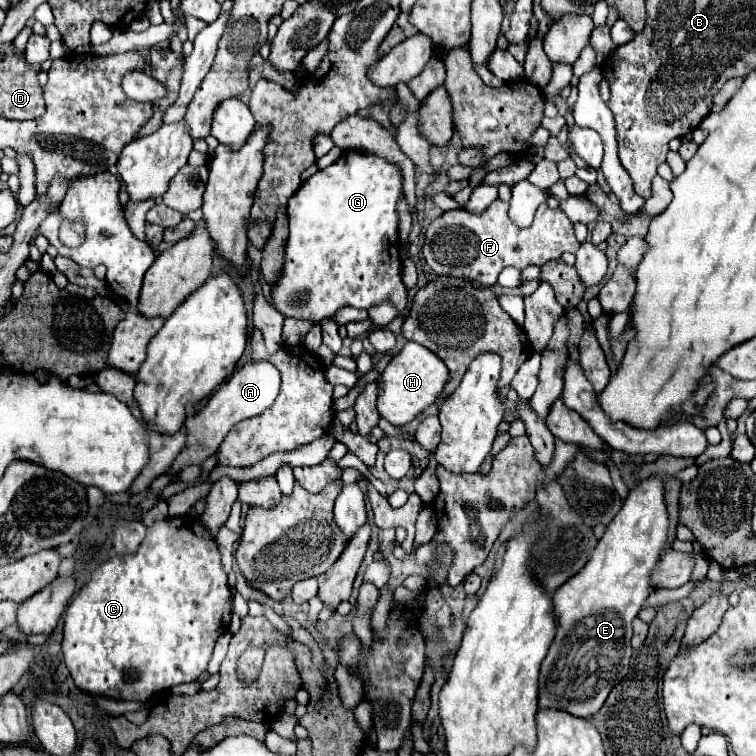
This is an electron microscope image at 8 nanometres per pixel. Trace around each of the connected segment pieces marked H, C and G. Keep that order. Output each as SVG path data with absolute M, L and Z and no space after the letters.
M409 342L385 368L379 382L377 394L377 410L379 416L385 418L393 426L405 426L413 418L417 418L427 406L431 406L441 394L447 382L449 370L447 366L425 346Z
M193 516L155 522L135 554L99 564L65 612L63 658L77 688L115 700L143 702L155 692L183 682L195 682L211 660L213 646L227 632L231 620L231 592L215 540Z
M349 150L349 152L343 152L343 156L341 156L335 164L331 164L331 166L327 166L327 168L323 168L323 170L315 172L309 180L305 180L305 182L299 186L299 190L291 196L291 202L287 204L287 216L289 216L289 238L287 238L287 246L285 246L285 264L283 264L283 270L281 270L281 274L279 274L279 278L277 278L277 282L271 286L271 304L273 304L273 308L275 308L277 312L281 312L285 318L307 320L307 322L313 322L313 324L321 322L323 318L331 318L331 316L333 316L339 308L343 308L343 306L353 306L353 308L365 308L365 310L369 310L369 308L373 308L373 306L377 306L377 304L381 304L381 302L391 302L391 304L397 308L397 314L399 314L399 316L405 312L405 308L407 308L407 288L405 288L405 284L403 284L403 280L401 280L401 256L399 256L399 246L397 246L397 244L399 244L399 234L397 234L399 218L397 218L397 212L395 212L397 200L399 200L399 196L403 194L403 184L401 184L401 182L403 182L403 180L401 180L401 172L399 172L399 168L397 168L397 166L393 166L391 162L387 162L387 160L383 160L383 158L375 156L375 154L369 154L369 152Z

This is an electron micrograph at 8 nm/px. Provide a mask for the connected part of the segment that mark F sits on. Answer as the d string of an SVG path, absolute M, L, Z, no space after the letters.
M495 200L485 214L469 214L465 210L449 210L437 216L423 242L423 258L429 268L439 276L467 278L481 286L493 286L503 268L527 268L531 264L543 266L549 260L561 258L563 252L577 252L581 242L575 238L573 222L561 208L541 204L535 222L529 228L517 228L507 216L507 202Z

